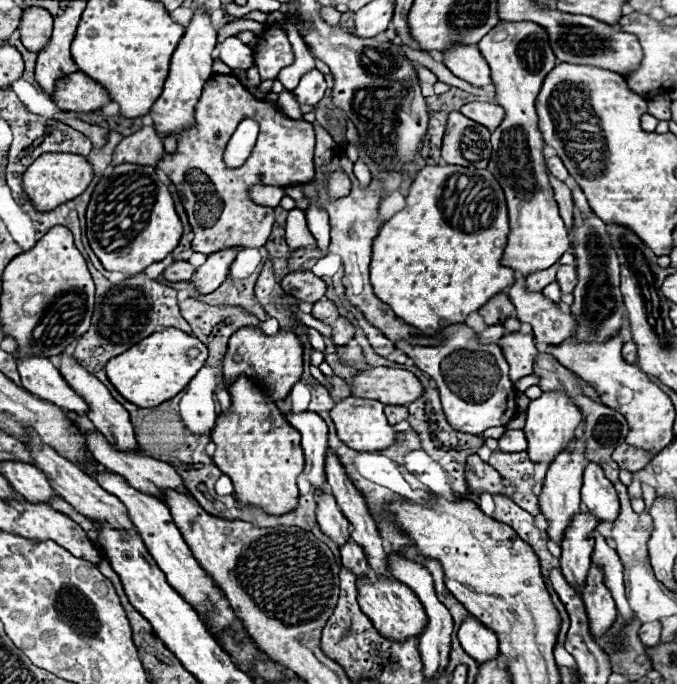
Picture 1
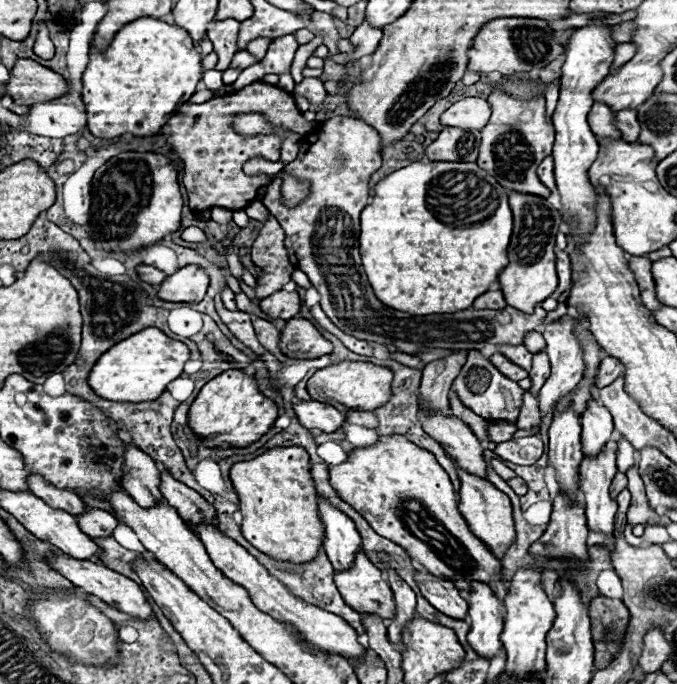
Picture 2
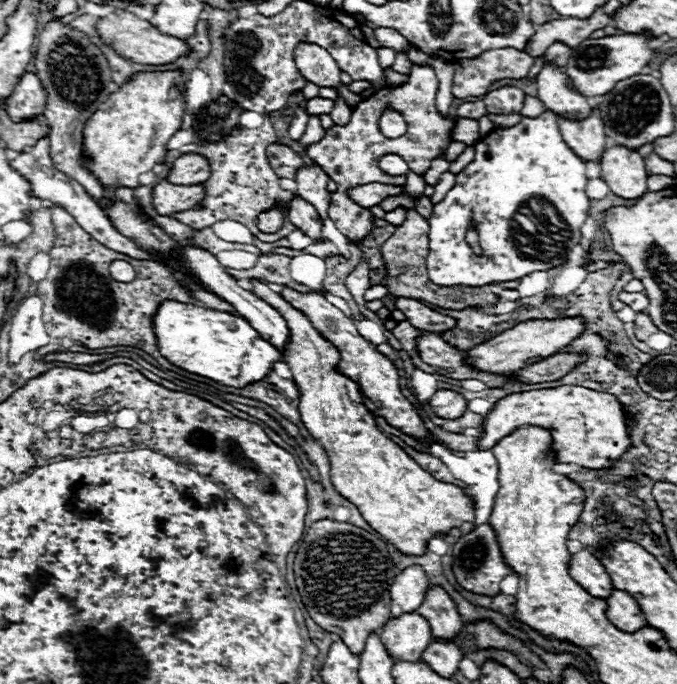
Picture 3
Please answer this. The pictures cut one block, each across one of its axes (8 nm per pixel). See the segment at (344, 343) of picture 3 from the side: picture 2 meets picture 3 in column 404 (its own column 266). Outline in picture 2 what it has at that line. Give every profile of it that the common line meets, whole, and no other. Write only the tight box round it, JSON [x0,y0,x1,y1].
[188,370,278,448]

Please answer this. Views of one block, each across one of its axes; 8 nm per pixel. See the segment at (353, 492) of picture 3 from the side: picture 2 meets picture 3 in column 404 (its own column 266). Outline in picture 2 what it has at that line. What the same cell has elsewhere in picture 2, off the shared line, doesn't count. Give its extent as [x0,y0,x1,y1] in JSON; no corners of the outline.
[230,446,322,562]

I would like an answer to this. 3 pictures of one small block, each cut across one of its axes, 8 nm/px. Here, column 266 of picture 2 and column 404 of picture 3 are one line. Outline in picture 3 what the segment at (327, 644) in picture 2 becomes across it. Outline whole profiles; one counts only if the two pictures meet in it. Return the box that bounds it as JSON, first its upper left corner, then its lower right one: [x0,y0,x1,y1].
[390,566,430,618]

